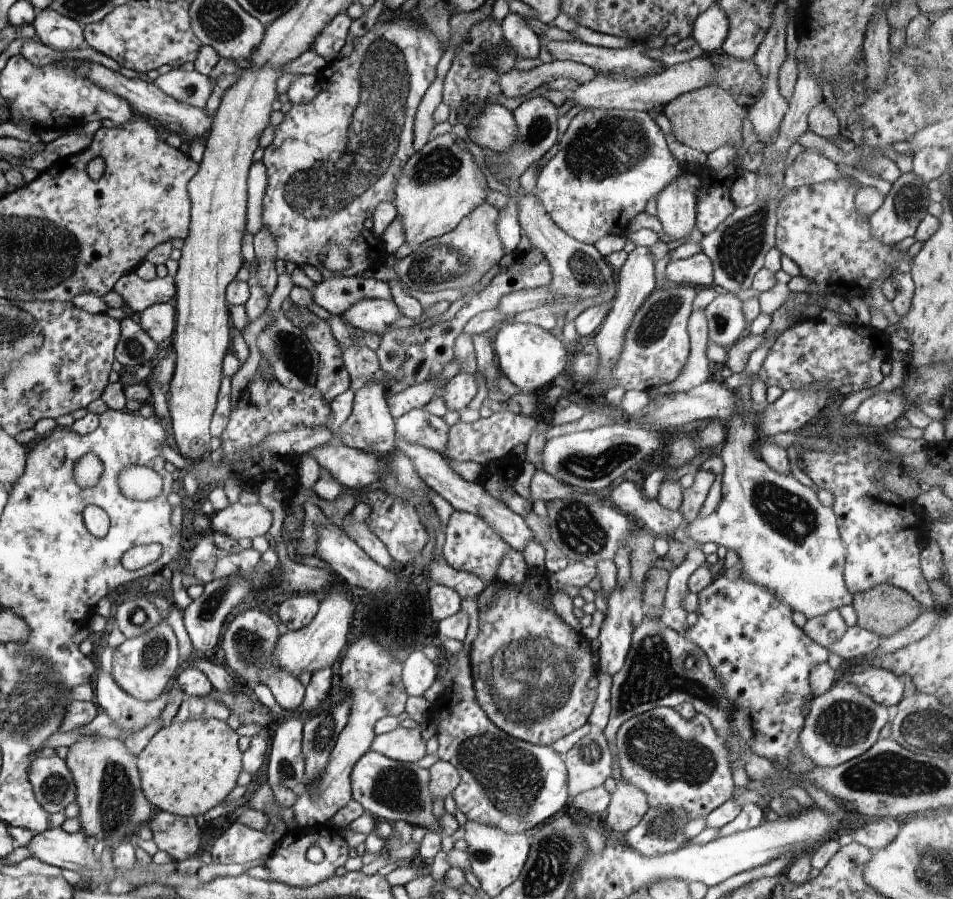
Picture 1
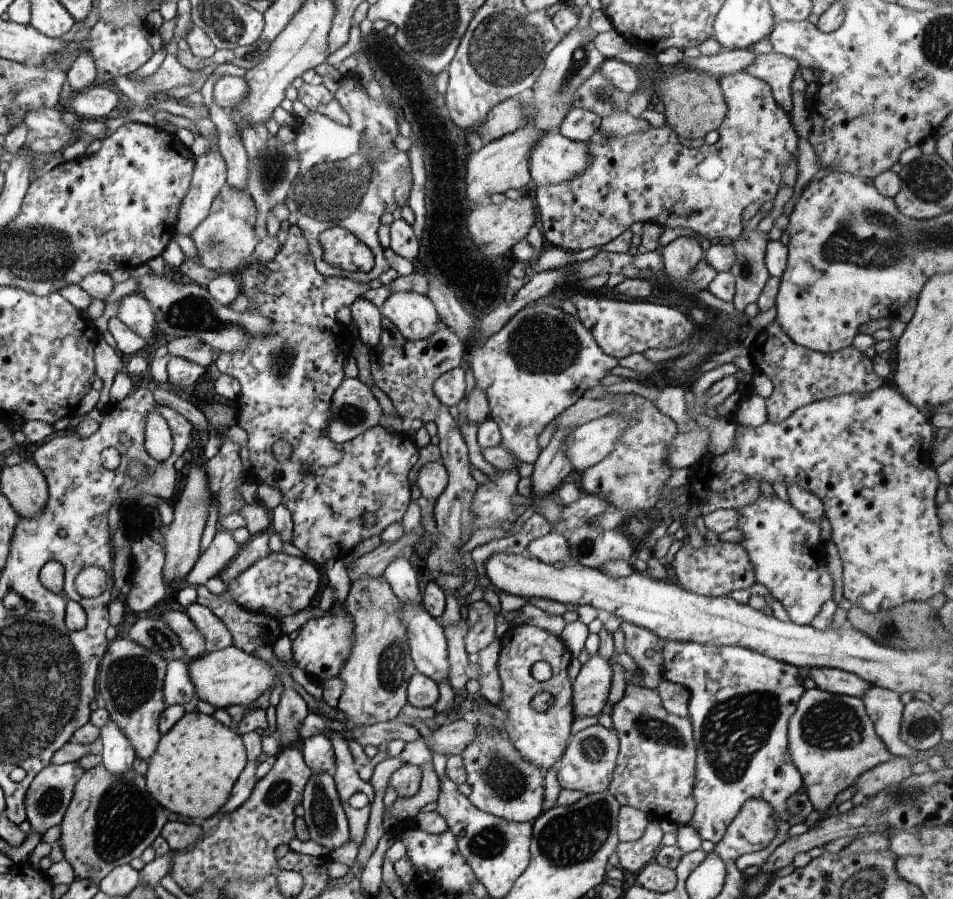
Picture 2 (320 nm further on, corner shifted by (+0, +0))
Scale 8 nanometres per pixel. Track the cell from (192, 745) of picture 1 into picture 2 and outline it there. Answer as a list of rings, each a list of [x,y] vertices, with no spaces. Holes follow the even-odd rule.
[[[197,711],[187,712],[169,732],[161,736],[156,752],[147,761],[146,787],[151,798],[165,810],[195,821],[206,820],[214,817],[228,802],[247,762],[246,748],[238,733],[218,722],[212,715],[200,714]]]

